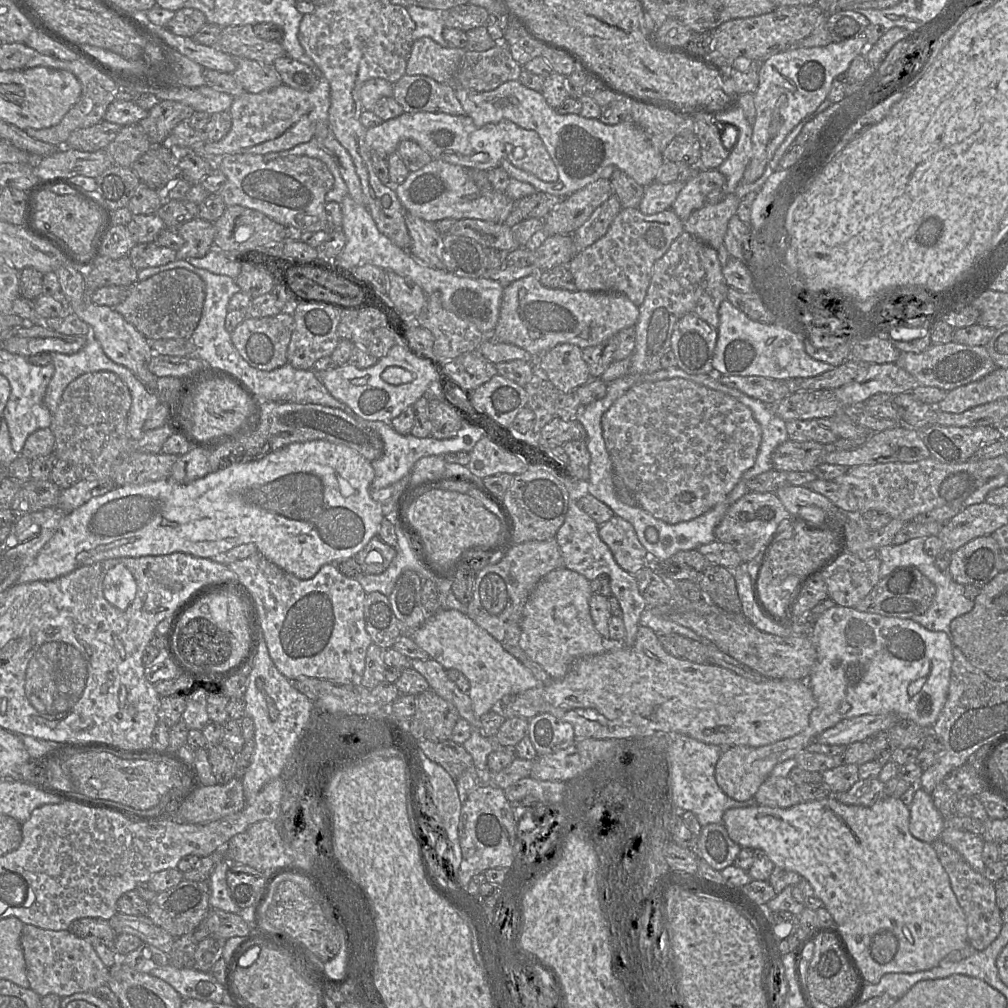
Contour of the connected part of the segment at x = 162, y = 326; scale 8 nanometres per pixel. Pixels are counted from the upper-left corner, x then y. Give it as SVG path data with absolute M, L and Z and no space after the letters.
M174 268L137 281L126 299L114 309L146 339L189 339L200 321L205 298L206 286L200 276L184 268Z

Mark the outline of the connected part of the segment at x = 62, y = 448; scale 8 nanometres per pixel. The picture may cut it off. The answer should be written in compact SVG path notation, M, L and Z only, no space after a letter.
M112 372L86 373L72 381L52 415L56 459L72 464L80 480L110 480L123 486L168 479L178 456L137 450L127 431L131 402L129 388Z

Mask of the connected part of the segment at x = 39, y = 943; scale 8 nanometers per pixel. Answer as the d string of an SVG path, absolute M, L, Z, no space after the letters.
M24 924L20 937L23 950L26 975L30 988L40 997L57 994L61 998L75 993L93 993L100 986L108 986L109 968L103 964L92 944L69 930L47 930L30 924Z

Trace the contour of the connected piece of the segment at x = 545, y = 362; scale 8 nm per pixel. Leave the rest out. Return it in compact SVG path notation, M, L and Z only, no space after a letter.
M574 344L556 345L539 357L539 363L561 393L573 392L592 379L582 348Z

